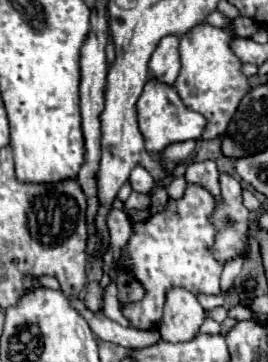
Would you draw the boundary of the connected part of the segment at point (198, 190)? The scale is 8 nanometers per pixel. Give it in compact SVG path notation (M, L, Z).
M188 183L184 195L180 199L168 199L164 211L158 211L144 221L132 223L132 235L122 249L122 255L118 257L122 271L140 281L146 291L142 301L122 305L122 315L130 321L132 329L158 329L164 313L166 293L174 287L184 287L194 295L222 295L220 273L224 269L224 261L218 261L212 255L212 247L218 235L210 221L214 209L214 197L202 185Z

